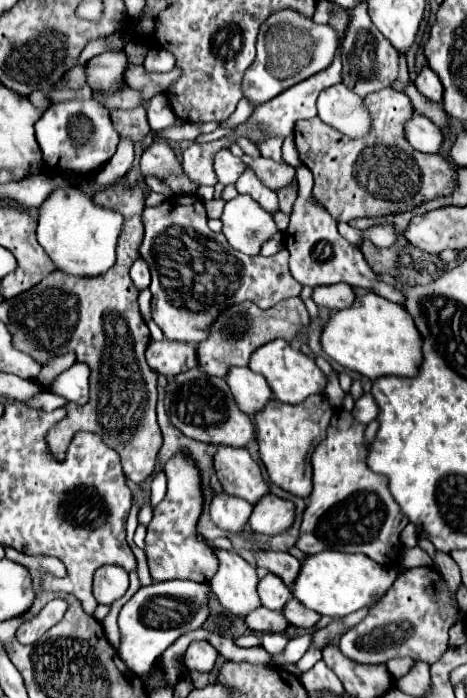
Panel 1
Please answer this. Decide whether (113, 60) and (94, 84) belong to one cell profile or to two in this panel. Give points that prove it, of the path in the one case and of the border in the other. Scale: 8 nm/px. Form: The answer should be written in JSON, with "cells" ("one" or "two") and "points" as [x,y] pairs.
{"cells":"one","points":[[105,76]]}

